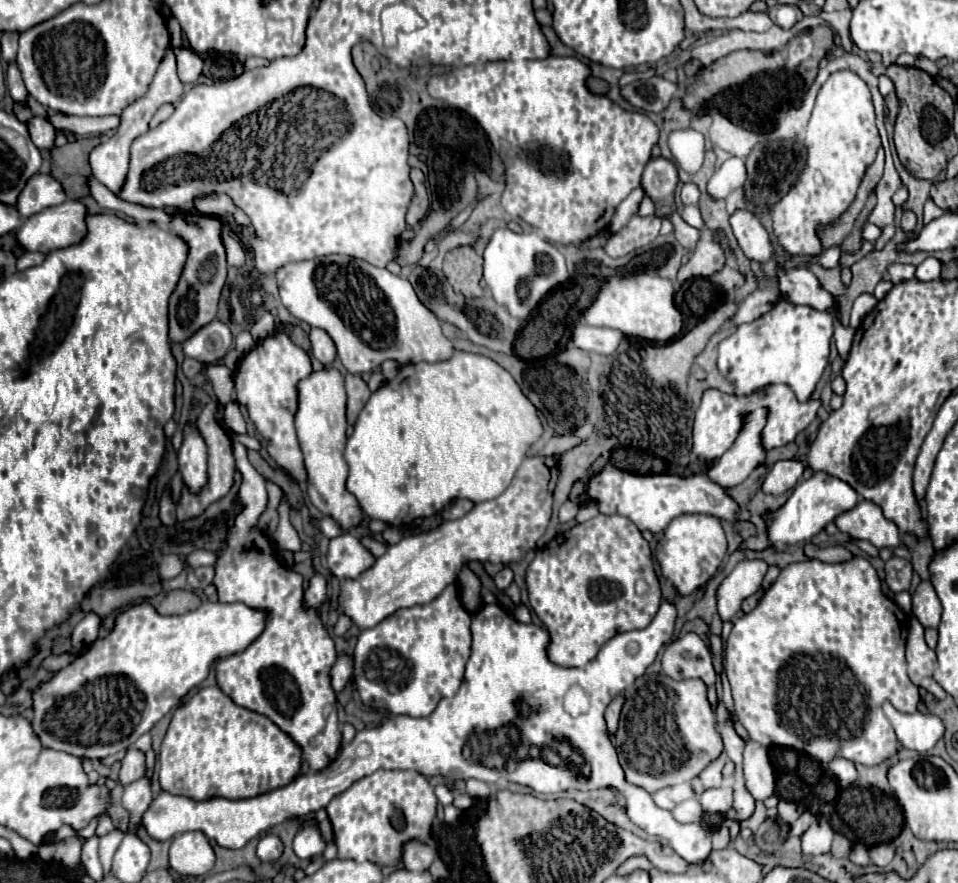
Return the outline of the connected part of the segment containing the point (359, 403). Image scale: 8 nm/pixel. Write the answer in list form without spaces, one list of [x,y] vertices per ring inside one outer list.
[[[345,375],[345,389],[347,389],[347,423],[353,425],[357,421],[359,411],[365,407],[371,391],[361,375]]]

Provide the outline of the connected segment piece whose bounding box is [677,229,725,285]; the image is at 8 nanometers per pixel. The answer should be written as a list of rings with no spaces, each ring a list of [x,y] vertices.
[[[701,229],[701,239],[691,253],[691,259],[679,269],[677,281],[683,285],[691,277],[711,277],[715,271],[721,271],[725,257],[721,247],[713,241],[709,229]]]

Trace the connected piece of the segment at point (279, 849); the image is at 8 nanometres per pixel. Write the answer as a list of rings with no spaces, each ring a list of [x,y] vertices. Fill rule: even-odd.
[[[265,835],[259,845],[257,845],[257,855],[263,863],[273,863],[281,857],[283,853],[283,843],[277,835]]]

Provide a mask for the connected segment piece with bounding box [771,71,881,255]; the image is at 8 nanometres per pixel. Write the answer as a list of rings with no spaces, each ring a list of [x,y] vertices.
[[[833,73],[825,81],[807,125],[805,147],[807,161],[803,171],[787,195],[771,207],[773,233],[787,255],[821,253],[819,229],[835,223],[847,211],[867,167],[875,161],[881,147],[869,87],[855,73]]]

